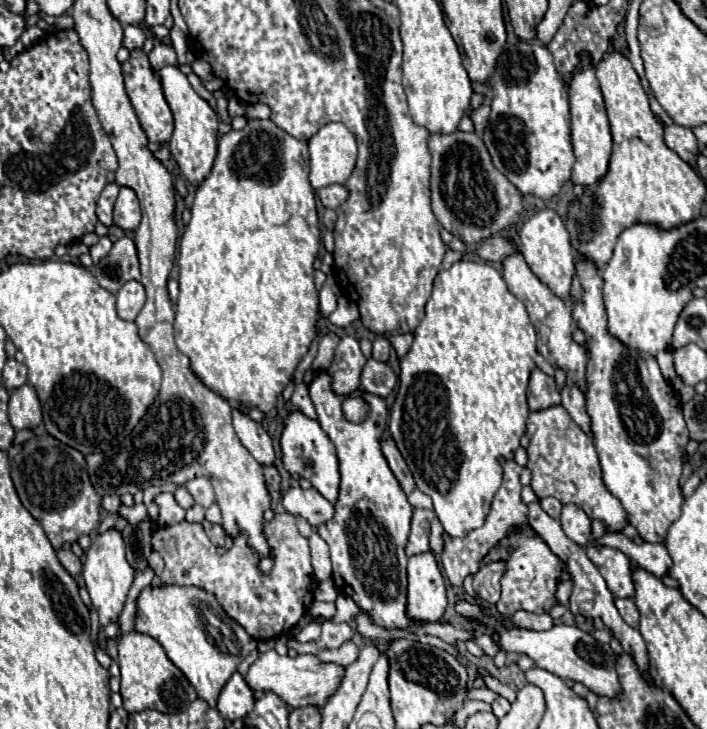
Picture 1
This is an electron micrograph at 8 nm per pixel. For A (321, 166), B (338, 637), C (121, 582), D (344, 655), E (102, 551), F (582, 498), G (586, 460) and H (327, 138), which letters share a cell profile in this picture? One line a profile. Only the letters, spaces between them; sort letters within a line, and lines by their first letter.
A H
B
C E
D
F G

